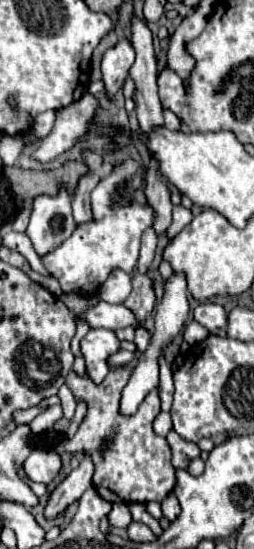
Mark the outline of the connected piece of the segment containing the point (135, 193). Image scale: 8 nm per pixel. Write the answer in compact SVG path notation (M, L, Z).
M132 159L114 167L112 175L102 179L92 191L94 219L78 225L70 239L66 239L50 255L42 257L42 263L60 281L64 293L94 295L112 269L122 269L126 273L132 273L136 269L140 237L148 227L152 227L154 221L154 211L146 203L140 175L142 169Z

